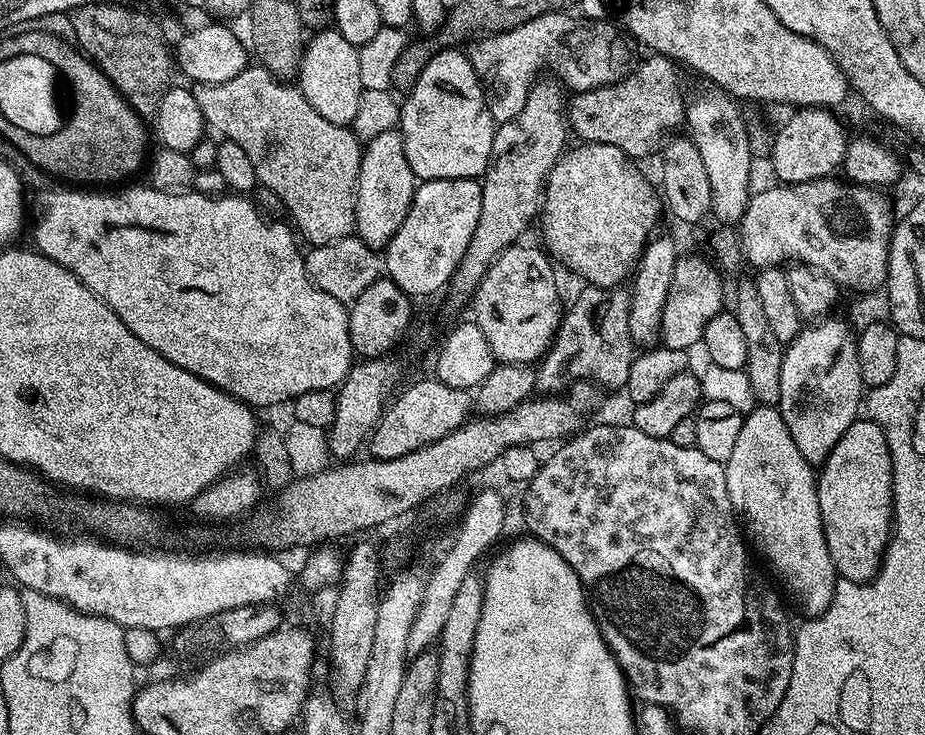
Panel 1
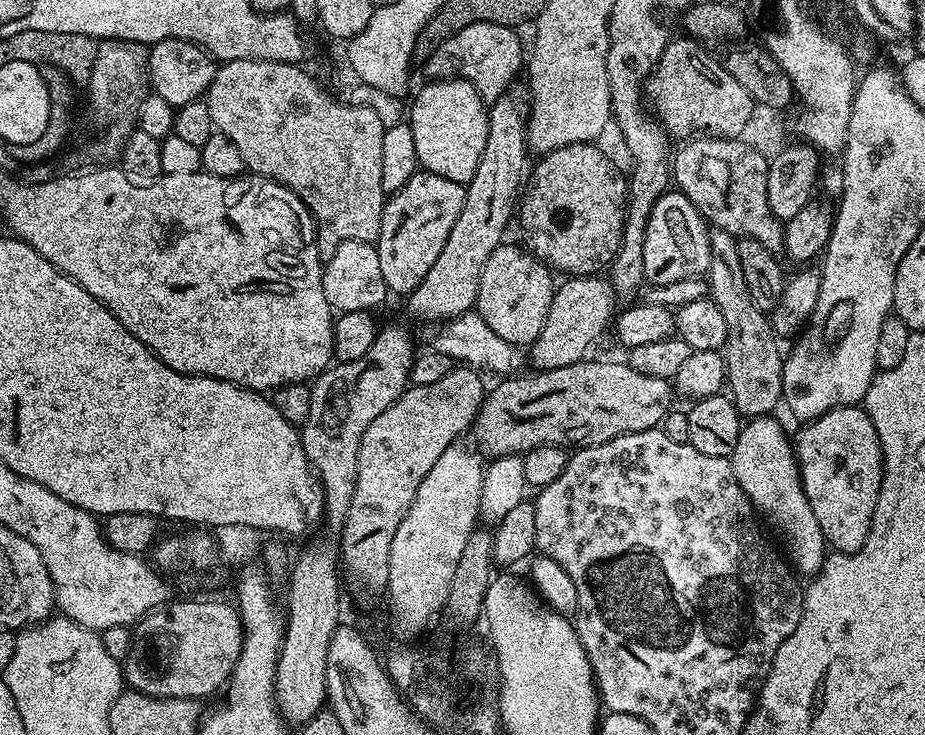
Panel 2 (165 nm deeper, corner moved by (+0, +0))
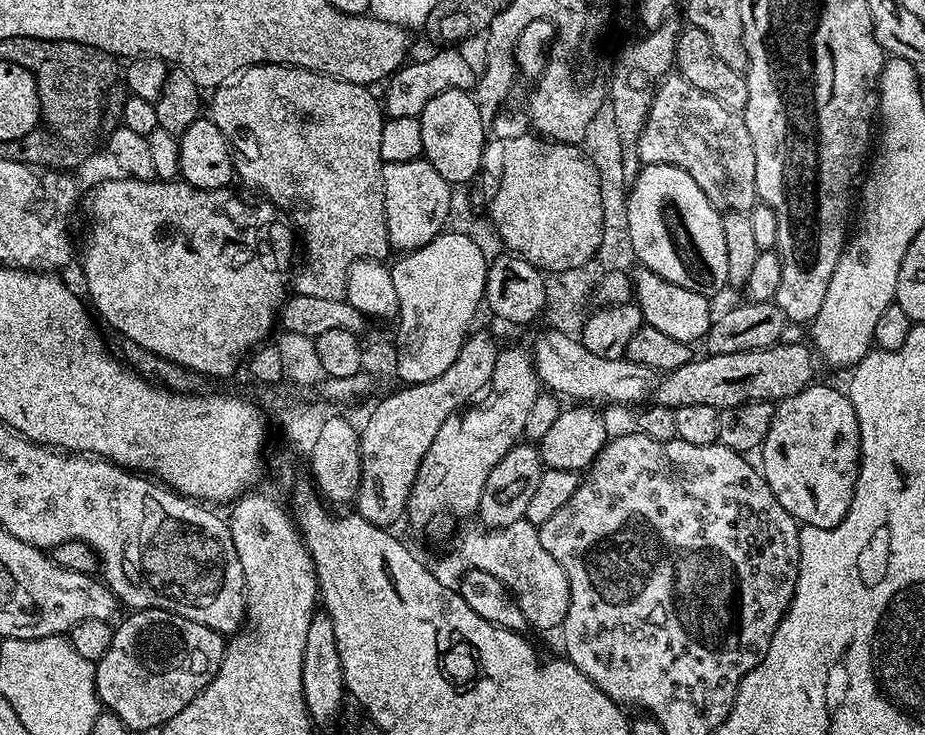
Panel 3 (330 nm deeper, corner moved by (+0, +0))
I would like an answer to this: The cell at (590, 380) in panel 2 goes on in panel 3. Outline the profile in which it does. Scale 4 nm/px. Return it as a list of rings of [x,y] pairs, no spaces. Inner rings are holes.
[[[781,342],[772,345],[770,348],[759,348],[749,352],[718,354],[717,356],[708,354],[705,355],[705,360],[694,358],[690,362],[686,362],[686,366],[678,366],[678,370],[667,373],[657,383],[654,389],[655,399],[668,408],[678,409],[682,406],[702,406],[705,404],[706,406],[714,406],[717,410],[737,408],[755,400],[770,400],[773,402],[785,400],[794,394],[798,394],[802,389],[813,383],[815,376],[812,375],[816,372],[818,360],[813,349],[807,343],[804,344]]]

